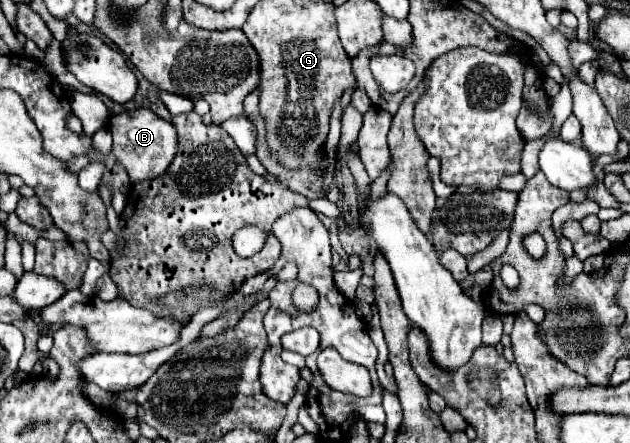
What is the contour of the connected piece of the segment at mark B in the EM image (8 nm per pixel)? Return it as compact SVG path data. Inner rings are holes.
M134 108L134 110L124 110L120 114L114 114L112 116L112 138L114 138L112 154L116 156L118 164L126 168L132 184L164 174L164 170L170 166L178 150L174 126L158 118L154 112L146 108Z

